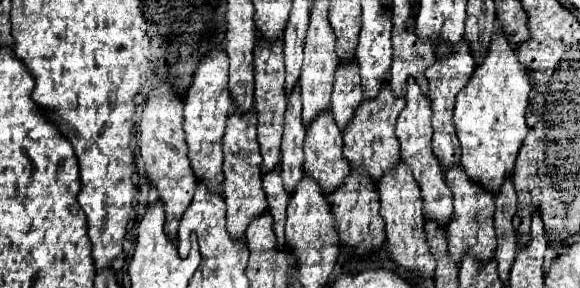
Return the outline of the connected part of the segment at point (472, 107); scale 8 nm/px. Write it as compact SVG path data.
M498 29L484 55L484 61L474 67L466 87L456 95L454 125L462 145L462 167L468 177L490 191L498 191L502 179L512 173L522 139L526 137L526 105L530 93L530 73L516 57L514 45Z

